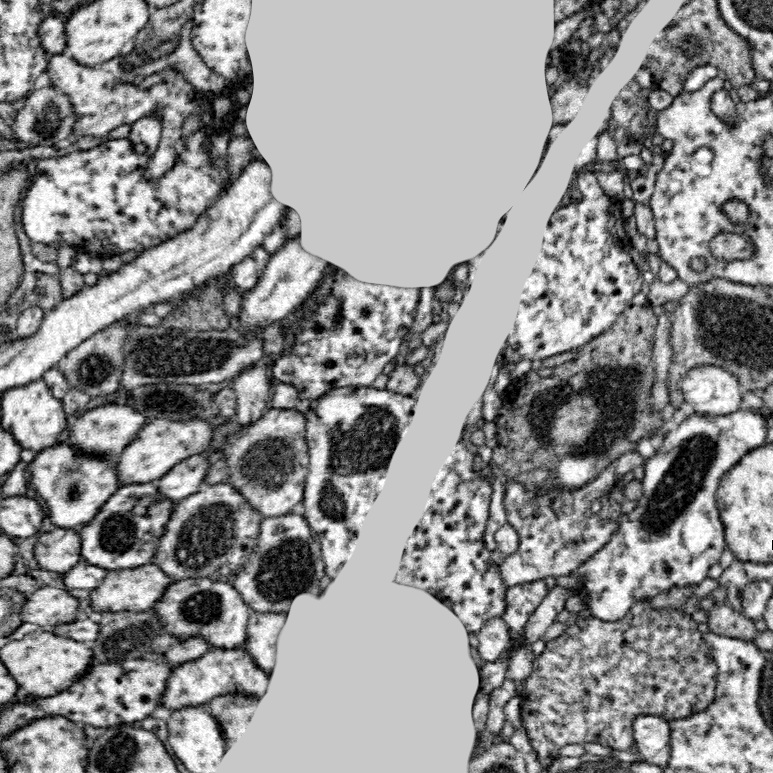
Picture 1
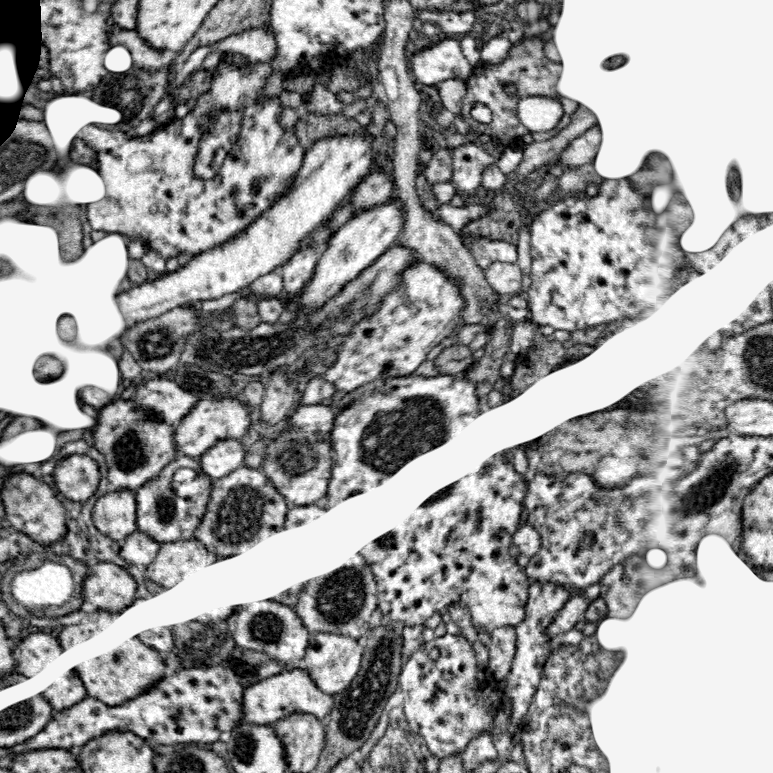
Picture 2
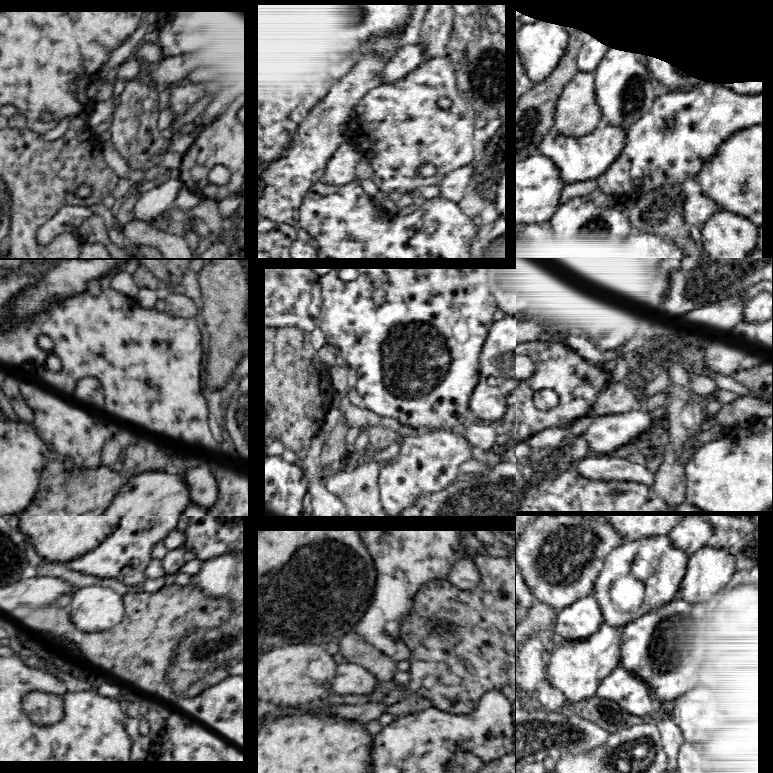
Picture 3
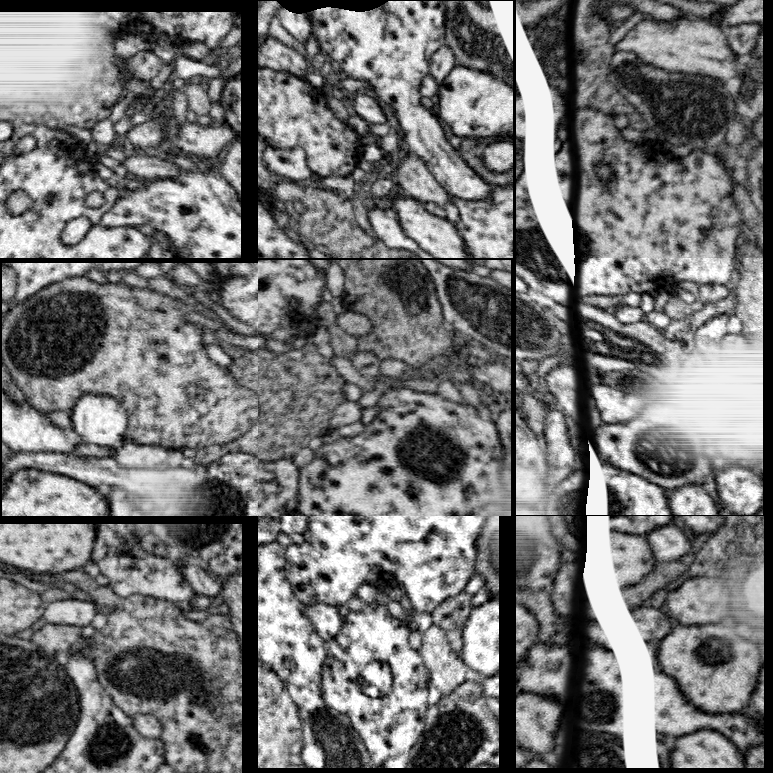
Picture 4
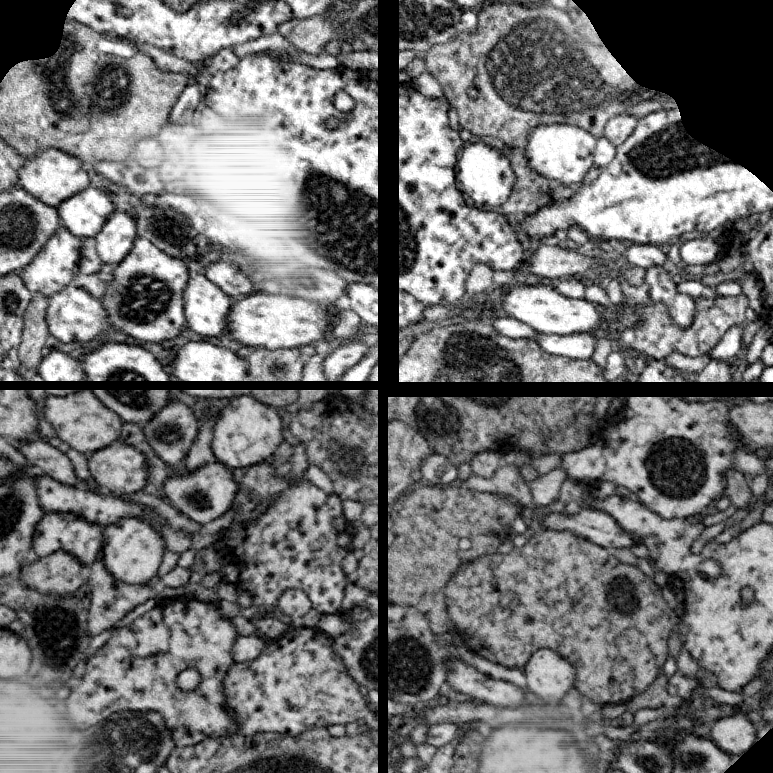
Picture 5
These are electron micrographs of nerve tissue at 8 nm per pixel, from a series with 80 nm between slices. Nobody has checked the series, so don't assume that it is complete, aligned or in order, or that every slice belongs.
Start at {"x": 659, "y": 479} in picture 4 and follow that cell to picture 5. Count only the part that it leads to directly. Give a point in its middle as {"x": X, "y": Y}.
{"x": 146, "y": 298}

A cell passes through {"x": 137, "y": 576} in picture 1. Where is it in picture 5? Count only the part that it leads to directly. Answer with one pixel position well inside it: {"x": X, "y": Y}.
{"x": 86, "y": 423}

